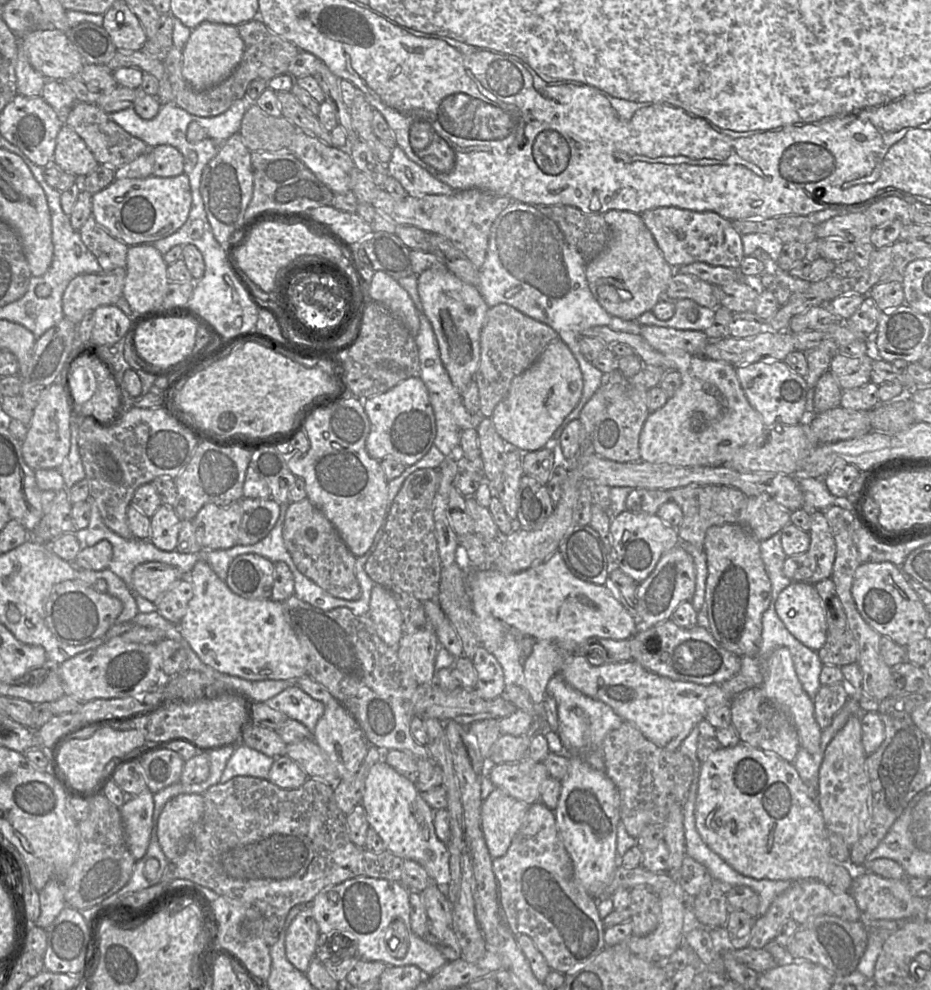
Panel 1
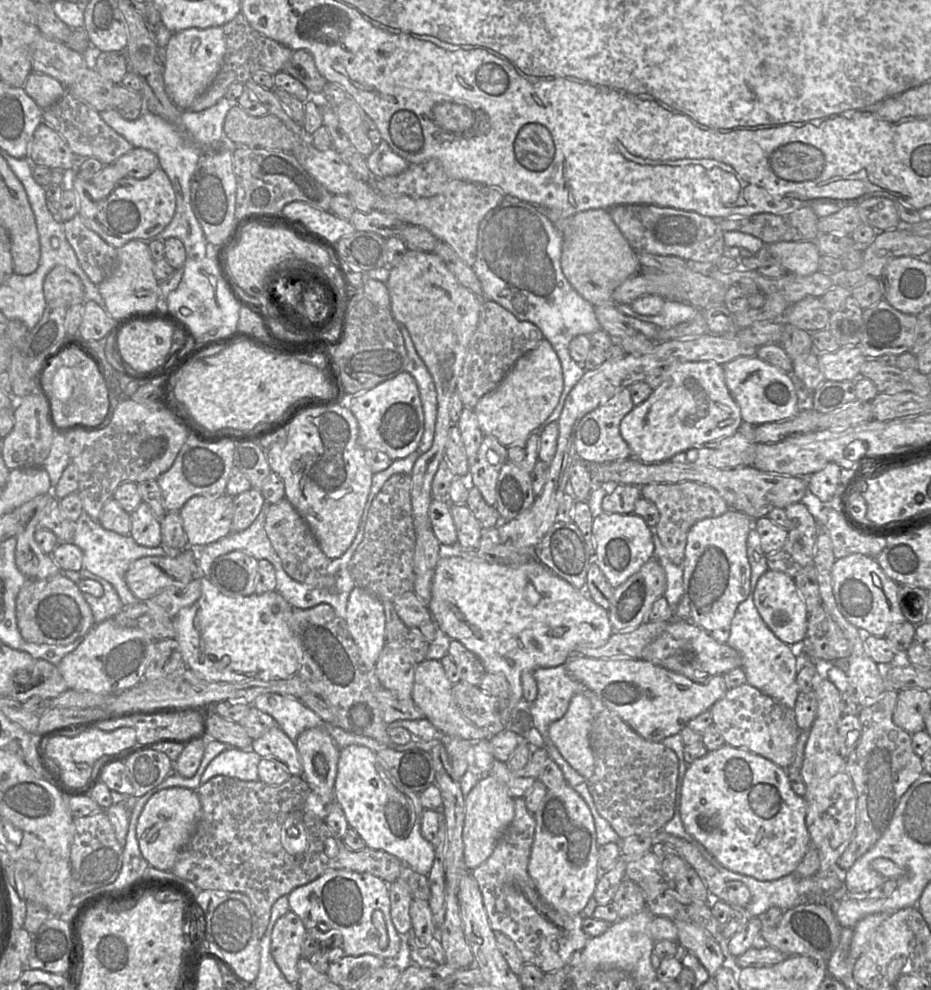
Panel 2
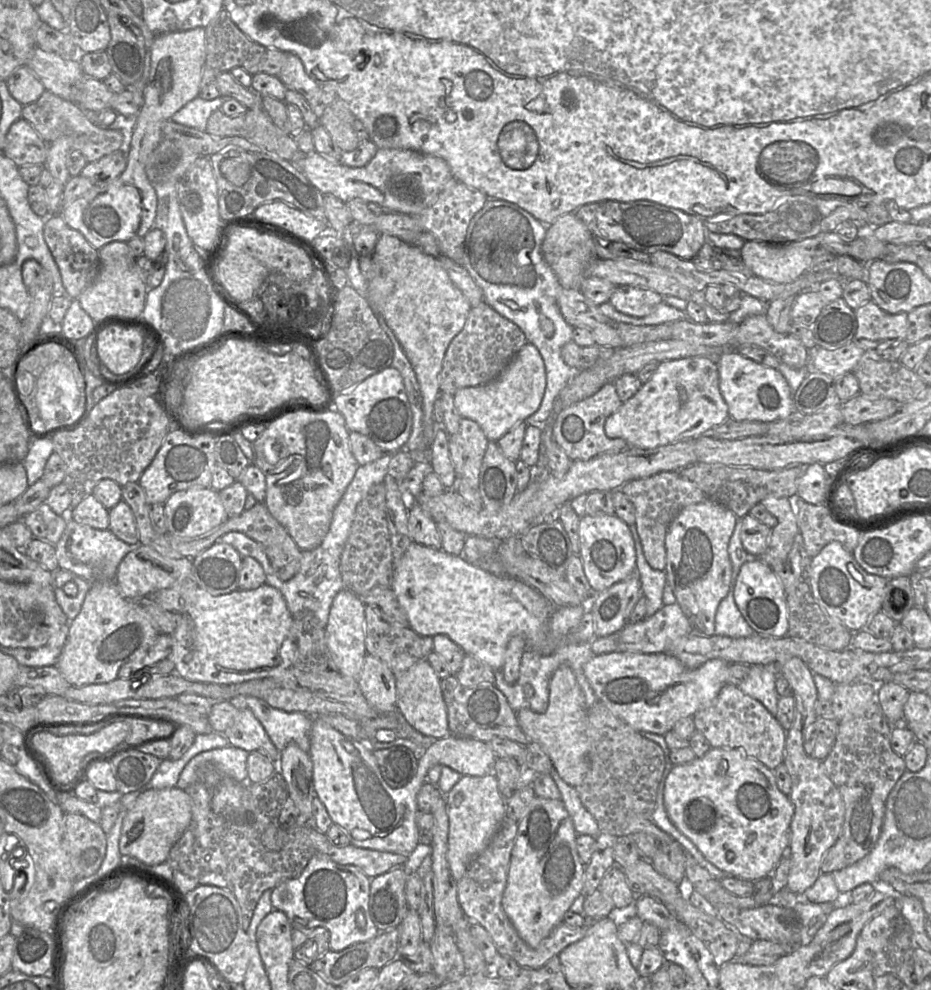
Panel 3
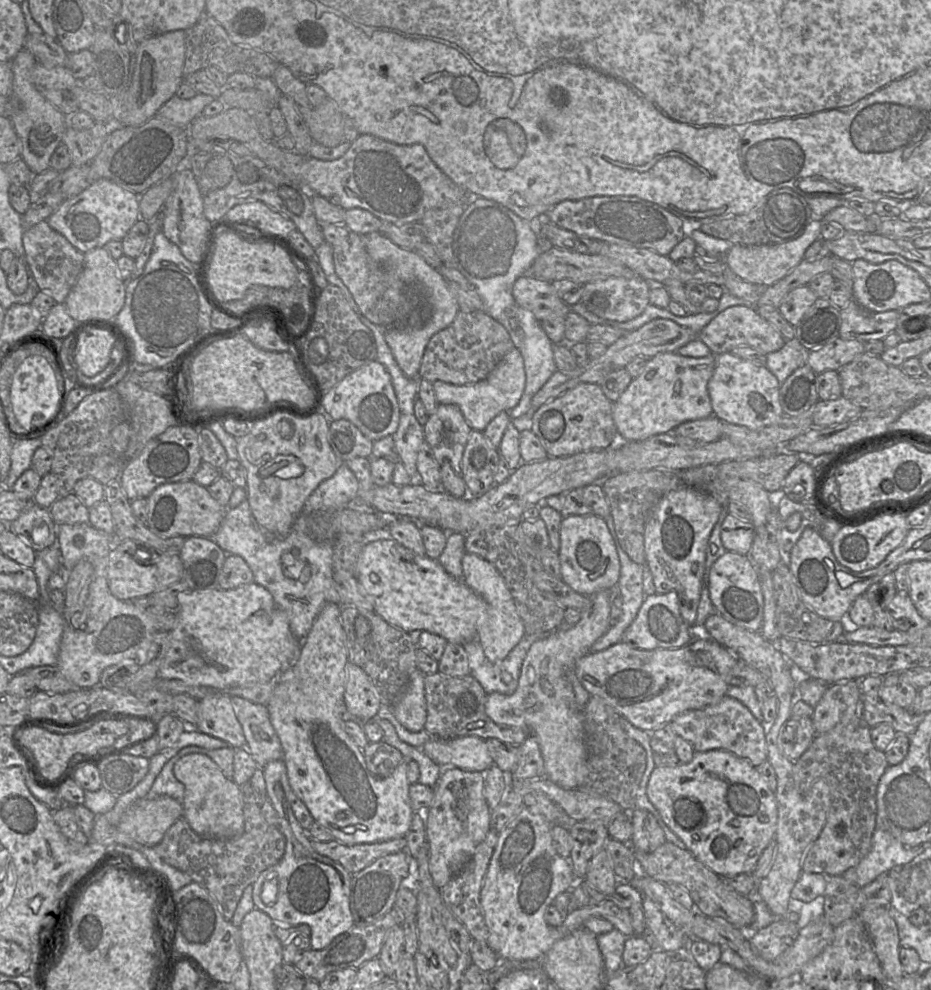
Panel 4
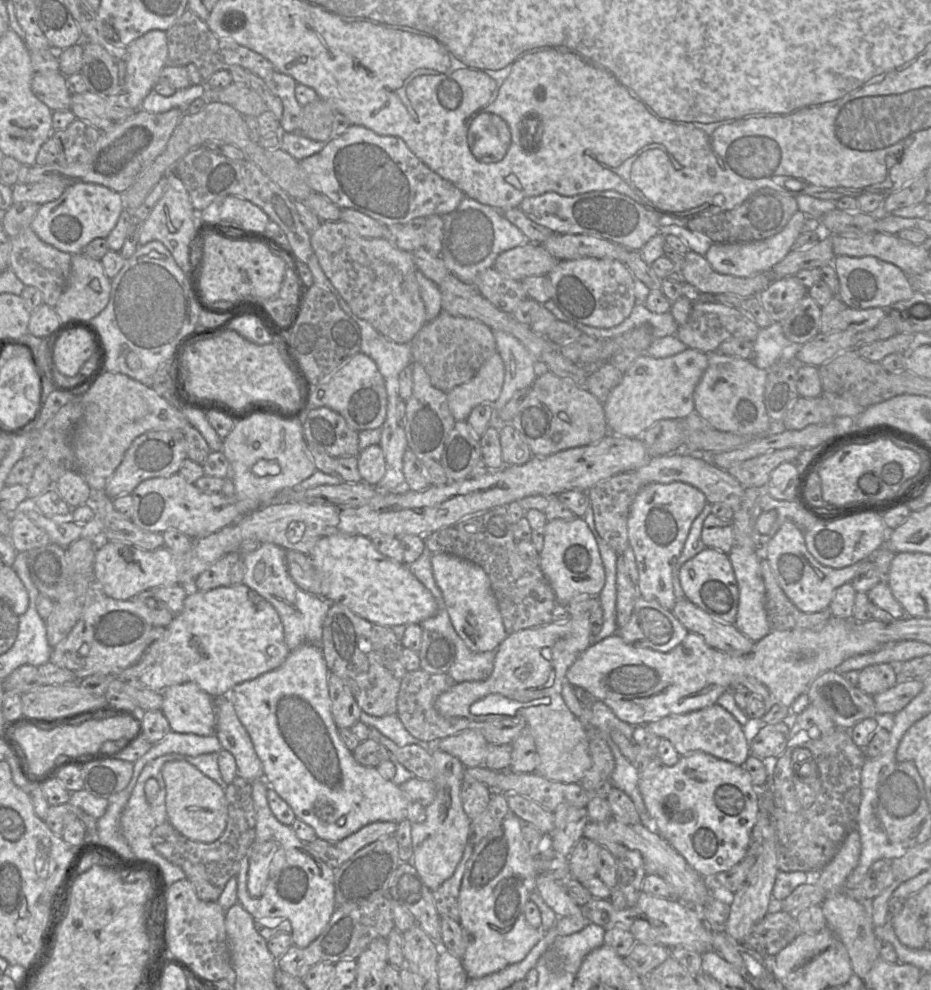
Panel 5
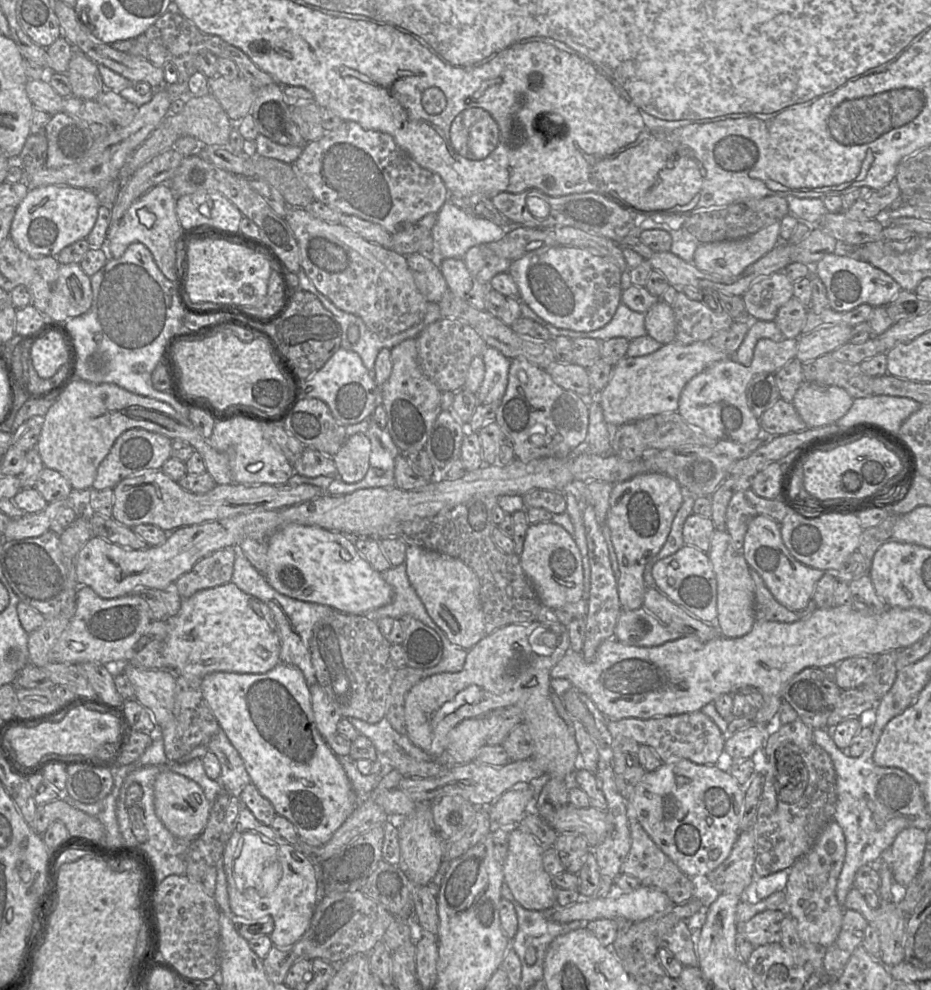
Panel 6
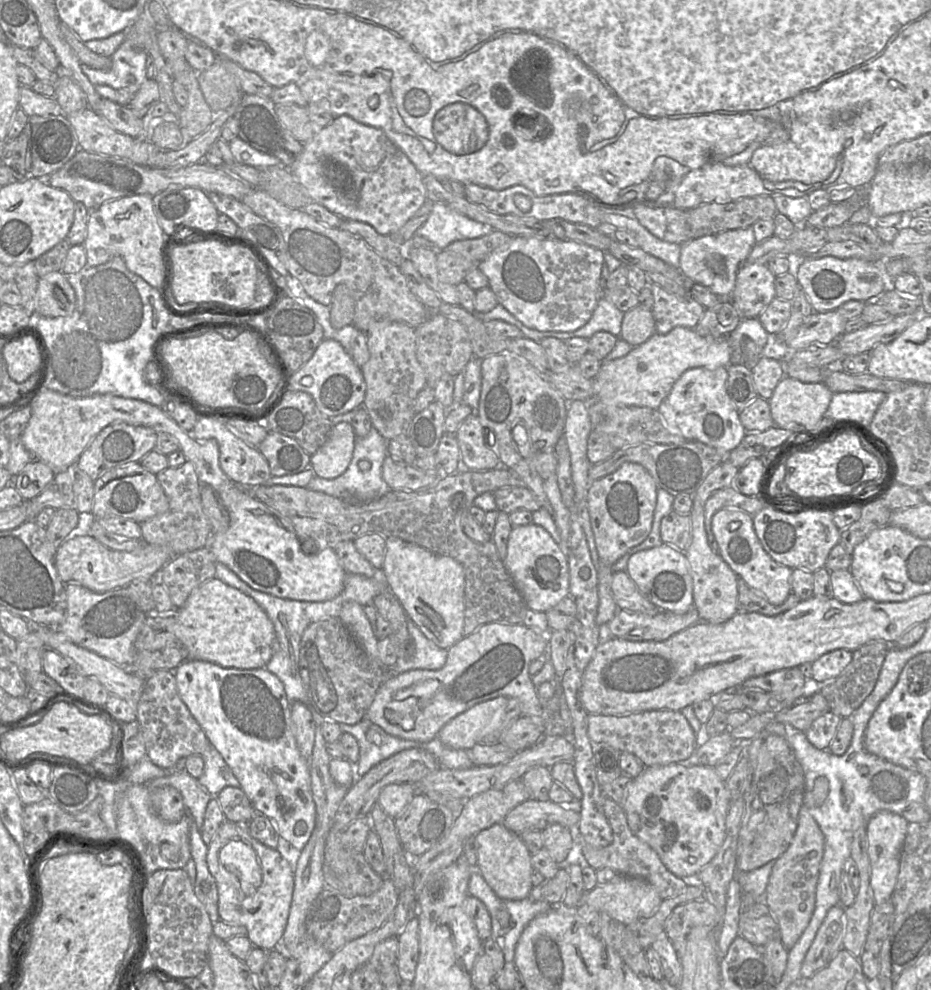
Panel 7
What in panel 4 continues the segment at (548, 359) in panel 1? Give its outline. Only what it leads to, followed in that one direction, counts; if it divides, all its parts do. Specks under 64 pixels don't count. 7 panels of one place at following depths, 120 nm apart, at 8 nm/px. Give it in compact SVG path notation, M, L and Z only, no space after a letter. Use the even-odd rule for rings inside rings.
M512 348L487 377L478 382L465 385L454 385L441 381L433 383L441 403L457 406L473 430L483 431L496 415L507 412L518 404L525 388L525 382L523 358L516 348Z

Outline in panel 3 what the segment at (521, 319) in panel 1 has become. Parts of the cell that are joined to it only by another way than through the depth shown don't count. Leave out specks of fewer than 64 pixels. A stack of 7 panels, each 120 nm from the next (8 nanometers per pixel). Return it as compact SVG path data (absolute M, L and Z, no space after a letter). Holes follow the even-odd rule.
M483 302L469 310L462 330L450 342L439 375L440 391L451 396L464 387L486 384L495 379L526 344L523 331Z

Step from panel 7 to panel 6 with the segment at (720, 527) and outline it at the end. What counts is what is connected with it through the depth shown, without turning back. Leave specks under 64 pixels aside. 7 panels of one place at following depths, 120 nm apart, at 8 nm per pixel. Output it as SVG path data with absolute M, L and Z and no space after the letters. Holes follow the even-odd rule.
M755 516L748 522L742 552L750 569L760 575L775 599L792 611L808 606L817 582L827 573L794 558L781 539L779 522L763 516Z

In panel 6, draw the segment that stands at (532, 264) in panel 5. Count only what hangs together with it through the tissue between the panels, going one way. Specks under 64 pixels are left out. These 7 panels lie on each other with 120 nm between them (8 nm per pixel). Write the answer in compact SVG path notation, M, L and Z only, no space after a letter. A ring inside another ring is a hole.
M486 245L471 247L463 257L463 261L475 281L489 283L497 274L508 272L511 260L499 257Z

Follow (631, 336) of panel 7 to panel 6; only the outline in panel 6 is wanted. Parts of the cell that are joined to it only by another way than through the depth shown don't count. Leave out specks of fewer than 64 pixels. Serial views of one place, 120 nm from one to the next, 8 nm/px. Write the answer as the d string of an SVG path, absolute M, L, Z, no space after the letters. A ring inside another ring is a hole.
M659 300L645 313L647 335L662 344L674 341L676 320L673 308Z

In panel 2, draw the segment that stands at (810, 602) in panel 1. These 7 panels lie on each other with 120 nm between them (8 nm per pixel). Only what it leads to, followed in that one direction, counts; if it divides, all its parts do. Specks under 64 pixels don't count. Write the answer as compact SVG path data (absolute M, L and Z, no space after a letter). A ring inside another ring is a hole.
M769 569L757 580L751 597L764 623L781 641L794 647L803 642L809 613L793 578Z

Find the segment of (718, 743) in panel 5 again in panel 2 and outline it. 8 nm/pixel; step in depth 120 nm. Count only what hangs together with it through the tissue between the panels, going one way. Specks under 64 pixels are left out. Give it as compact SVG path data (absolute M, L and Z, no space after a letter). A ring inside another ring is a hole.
M746 683L727 689L723 698L717 701L709 712L712 725L720 732L726 745L748 750L784 769L791 766L801 731L795 721L788 717L788 709L775 699Z

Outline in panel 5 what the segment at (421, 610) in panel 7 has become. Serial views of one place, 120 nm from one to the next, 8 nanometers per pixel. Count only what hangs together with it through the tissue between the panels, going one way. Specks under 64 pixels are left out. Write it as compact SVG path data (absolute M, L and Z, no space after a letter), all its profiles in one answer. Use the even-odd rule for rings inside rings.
M434 553L431 556L431 566L433 577L442 594L442 607L466 646L474 652L496 651L509 634L505 630L485 570L472 561L446 553Z

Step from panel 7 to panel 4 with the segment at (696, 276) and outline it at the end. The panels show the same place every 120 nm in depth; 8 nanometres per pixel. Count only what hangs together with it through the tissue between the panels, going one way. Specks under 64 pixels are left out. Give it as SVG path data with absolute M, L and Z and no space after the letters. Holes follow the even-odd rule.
M813 218L800 236L786 242L766 245L735 244L722 259L728 269L740 279L770 286L787 276L804 259L807 248L821 237L821 220Z

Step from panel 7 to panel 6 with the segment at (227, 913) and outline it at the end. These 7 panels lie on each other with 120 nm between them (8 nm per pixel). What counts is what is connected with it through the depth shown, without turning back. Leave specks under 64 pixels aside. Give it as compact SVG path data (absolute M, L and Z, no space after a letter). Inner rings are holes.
M241 804L234 831L223 854L223 866L231 912L246 919L272 917L274 929L269 934L273 946L293 946L310 925L317 901L317 866L292 844L278 835L270 826L259 822L251 811Z

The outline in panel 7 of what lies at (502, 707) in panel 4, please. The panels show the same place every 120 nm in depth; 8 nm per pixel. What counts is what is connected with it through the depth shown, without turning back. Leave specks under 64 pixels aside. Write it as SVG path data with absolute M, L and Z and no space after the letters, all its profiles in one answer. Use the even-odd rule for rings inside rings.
M484 624L447 649L447 660L441 669L410 670L386 679L378 689L365 719L391 736L427 743L438 737L440 730L454 717L497 697L516 699L522 715L543 718L544 709L529 669L535 660L548 653L549 632L537 633L523 624Z

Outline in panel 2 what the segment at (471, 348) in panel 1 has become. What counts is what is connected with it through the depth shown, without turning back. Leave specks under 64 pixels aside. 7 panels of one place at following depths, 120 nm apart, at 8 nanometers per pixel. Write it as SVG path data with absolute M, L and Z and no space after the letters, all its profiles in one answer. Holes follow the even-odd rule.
M407 249L400 257L395 257L394 263L388 268L389 277L385 285L390 295L389 310L396 322L409 332L418 355L433 378L437 393L437 419L432 419L430 426L431 446L418 457L410 473L413 508L417 518L426 522L431 494L430 491L423 491L424 478L430 462L438 454L443 454L447 432L455 426L449 417L450 403L457 392L457 380L485 298L464 287L445 262L433 252Z

